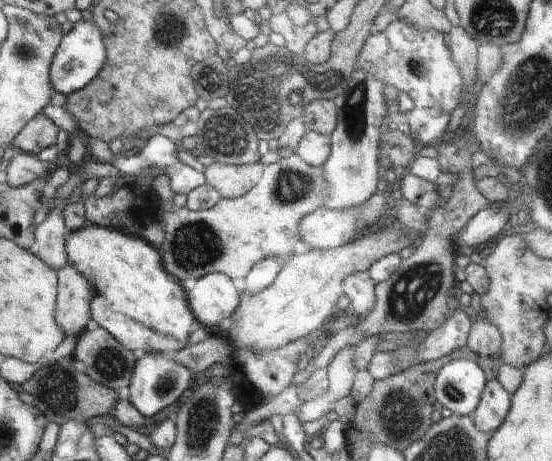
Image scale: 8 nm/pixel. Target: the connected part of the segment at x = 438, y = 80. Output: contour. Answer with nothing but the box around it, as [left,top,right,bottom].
[357,21,464,147]

